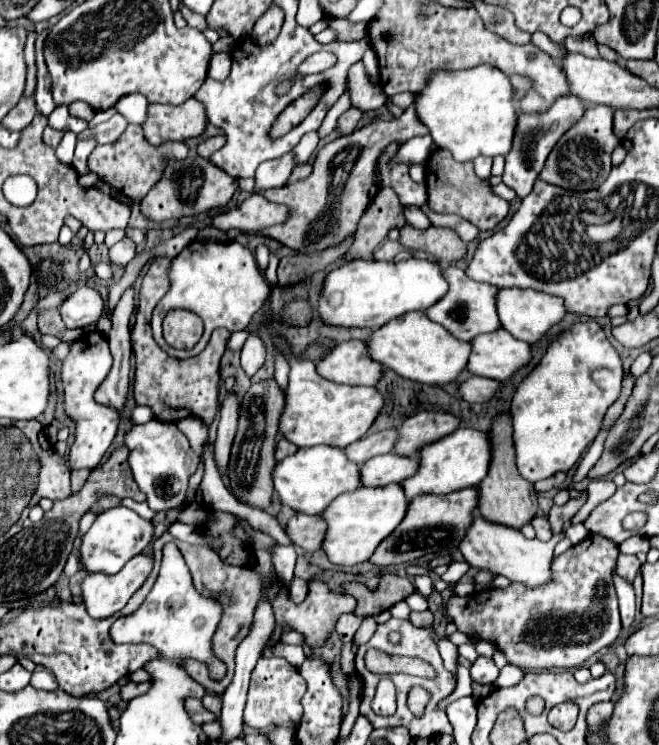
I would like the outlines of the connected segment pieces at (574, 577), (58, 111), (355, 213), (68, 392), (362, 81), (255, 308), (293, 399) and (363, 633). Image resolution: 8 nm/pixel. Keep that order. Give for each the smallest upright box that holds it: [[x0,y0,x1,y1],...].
[[445,536,621,670],[49,106,85,132],[259,104,429,254],[63,334,117,470],[347,62,387,112],[151,240,271,358],[279,354,381,448],[353,617,377,645]]

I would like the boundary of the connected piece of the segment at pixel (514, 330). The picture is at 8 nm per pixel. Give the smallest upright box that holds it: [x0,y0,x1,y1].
[497,288,565,344]

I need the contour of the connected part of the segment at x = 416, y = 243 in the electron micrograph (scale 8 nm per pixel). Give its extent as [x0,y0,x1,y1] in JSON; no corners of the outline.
[399,224,467,262]

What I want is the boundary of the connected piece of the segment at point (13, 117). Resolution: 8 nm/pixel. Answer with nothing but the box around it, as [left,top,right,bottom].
[1,96,37,130]

